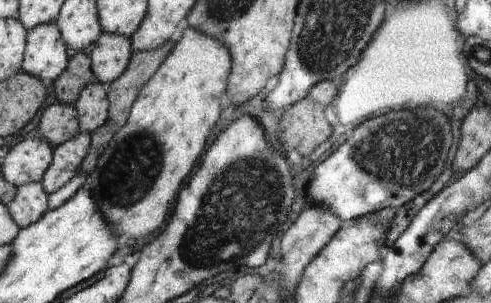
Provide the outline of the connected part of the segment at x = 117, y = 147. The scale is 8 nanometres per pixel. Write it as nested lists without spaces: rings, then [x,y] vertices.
[[[188,26],[182,32],[181,40],[168,54],[155,74],[141,87],[137,100],[131,107],[127,122],[115,133],[109,146],[97,161],[97,166],[87,177],[89,190],[93,193],[93,202],[97,210],[113,232],[117,232],[125,245],[127,240],[139,240],[155,232],[163,224],[163,214],[167,216],[175,194],[181,188],[181,180],[189,176],[191,168],[201,157],[207,136],[219,116],[225,96],[225,84],[231,70],[231,58],[227,48],[209,36],[203,36]]]

